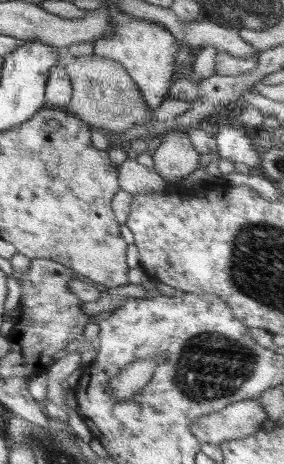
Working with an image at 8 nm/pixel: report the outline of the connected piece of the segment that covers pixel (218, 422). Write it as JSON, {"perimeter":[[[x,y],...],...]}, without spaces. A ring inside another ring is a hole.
{"perimeter":[[[258,399],[236,401],[215,413],[208,413],[191,424],[193,435],[201,442],[220,444],[249,437],[268,419]]]}

